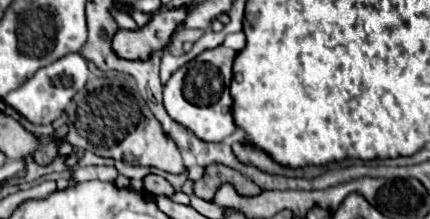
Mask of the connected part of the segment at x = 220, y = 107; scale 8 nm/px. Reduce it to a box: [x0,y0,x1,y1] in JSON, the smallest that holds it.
[163,45,237,141]

